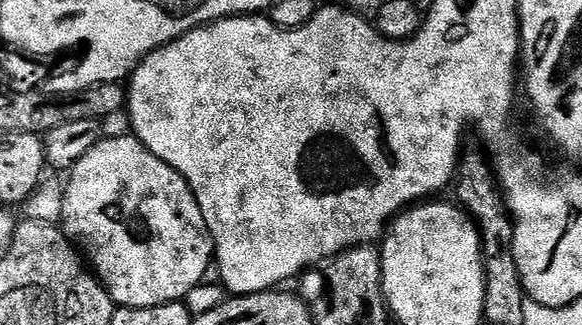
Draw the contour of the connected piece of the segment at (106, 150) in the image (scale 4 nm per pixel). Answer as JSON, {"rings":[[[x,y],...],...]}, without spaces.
{"rings":[[[134,136],[103,138],[89,152],[85,152],[85,156],[81,156],[79,163],[69,171],[68,178],[71,179],[66,179],[63,191],[61,229],[81,251],[82,257],[89,263],[95,277],[102,282],[116,307],[153,308],[166,302],[178,302],[186,299],[187,293],[206,279],[203,277],[206,276],[207,269],[212,269],[213,266],[215,243],[212,242],[211,233],[205,224],[205,216],[201,212],[201,208],[197,204],[187,181],[173,167],[165,164],[165,160],[161,160],[153,152],[149,152],[149,148],[145,148],[138,138]]]}

